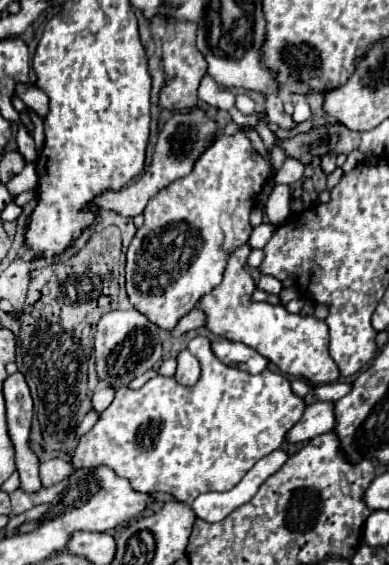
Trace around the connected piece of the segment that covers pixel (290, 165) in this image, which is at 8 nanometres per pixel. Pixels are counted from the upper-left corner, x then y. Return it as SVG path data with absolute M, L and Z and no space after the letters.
M287 159L285 163L283 163L283 167L273 175L273 179L267 183L267 189L263 189L263 193L261 193L261 197L259 197L259 207L263 207L265 203L267 203L267 197L269 197L269 193L273 191L273 187L275 185L293 185L293 183L297 183L297 181L301 181L303 179L303 171L305 171L305 167L297 161L297 159Z

